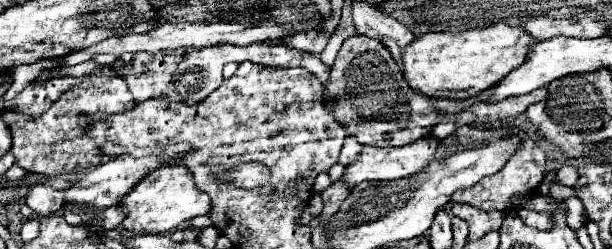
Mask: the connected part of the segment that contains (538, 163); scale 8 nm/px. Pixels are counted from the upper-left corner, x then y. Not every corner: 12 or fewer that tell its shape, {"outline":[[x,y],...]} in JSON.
{"outline":[[531,138],[501,172],[453,196],[481,210],[509,208],[541,184],[543,150]]}

